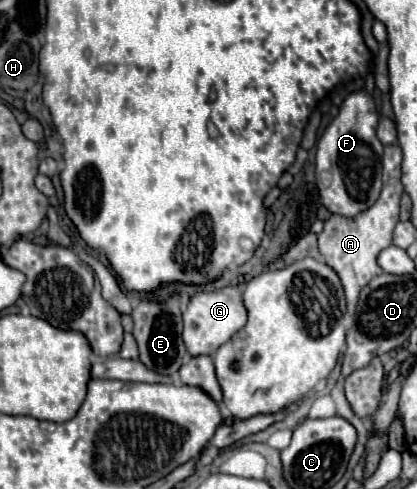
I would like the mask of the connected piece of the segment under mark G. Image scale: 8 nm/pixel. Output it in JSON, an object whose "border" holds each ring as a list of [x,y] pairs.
{"border":[[[229,285],[215,291],[199,291],[189,299],[189,305],[183,313],[183,341],[191,355],[213,355],[225,341],[229,341],[247,321],[247,309],[241,299],[243,287]]]}

